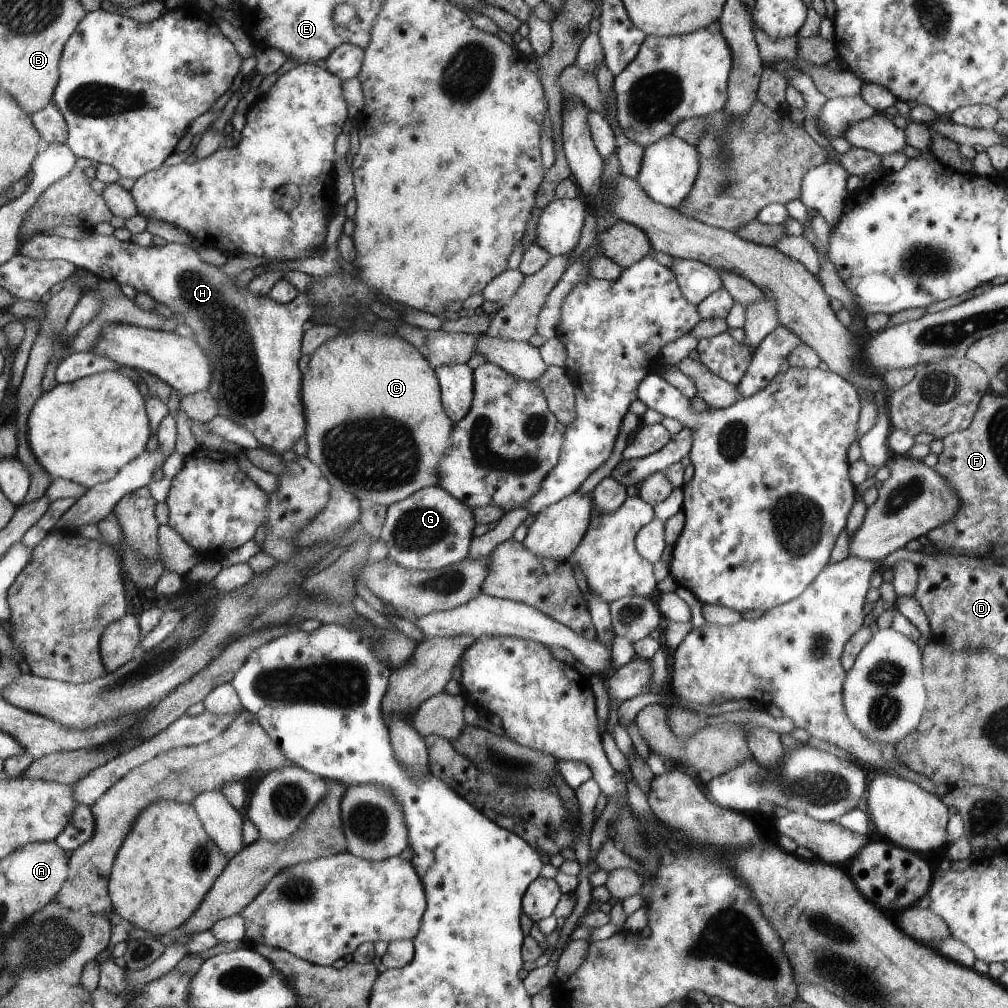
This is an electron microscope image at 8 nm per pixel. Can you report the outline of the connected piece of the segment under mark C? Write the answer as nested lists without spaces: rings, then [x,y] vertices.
[[[363,325],[356,327],[351,334],[339,332],[333,338],[326,340],[321,346],[318,346],[310,354],[306,372],[300,380],[300,401],[304,406],[304,422],[306,423],[304,426],[304,438],[307,445],[305,456],[318,466],[320,472],[331,485],[331,488],[348,492],[356,496],[358,500],[369,500],[369,502],[374,504],[389,506],[411,495],[412,492],[420,488],[438,485],[437,462],[440,461],[440,458],[445,453],[448,453],[448,448],[451,444],[450,432],[454,423],[452,420],[449,420],[440,400],[440,387],[436,371],[412,344],[404,341],[397,334],[383,336],[380,332],[375,333],[367,330]]]

